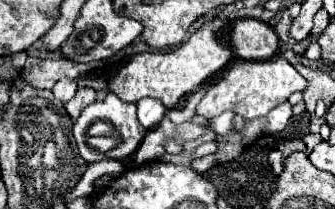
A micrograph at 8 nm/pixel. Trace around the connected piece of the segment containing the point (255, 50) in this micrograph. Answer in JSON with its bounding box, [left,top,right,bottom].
[233,18,279,60]

